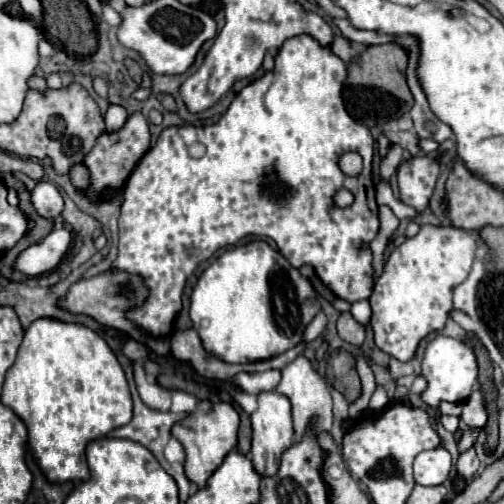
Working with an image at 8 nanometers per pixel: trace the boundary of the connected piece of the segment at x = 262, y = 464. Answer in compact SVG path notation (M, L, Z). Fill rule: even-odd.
M275 391L259 393L257 401L259 401L259 409L251 415L251 461L255 465L255 471L261 477L273 477L275 469L279 469L279 457L283 457L283 449L287 449L287 445L293 443L291 405L283 395L275 393Z

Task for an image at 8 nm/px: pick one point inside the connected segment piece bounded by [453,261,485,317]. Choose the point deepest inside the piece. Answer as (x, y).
(464, 296)

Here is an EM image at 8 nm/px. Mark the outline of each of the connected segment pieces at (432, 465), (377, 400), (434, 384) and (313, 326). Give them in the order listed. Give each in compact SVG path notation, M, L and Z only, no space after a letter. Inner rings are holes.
M447 449L421 451L413 463L415 481L419 485L441 485L451 471L451 455Z
M377 387L377 389L375 389L375 395L371 397L371 407L369 407L369 411L381 411L381 409L387 407L387 403L389 403L387 391L385 391L383 387Z
M437 335L425 349L423 375L429 381L427 391L421 395L427 405L439 407L441 401L465 401L477 385L477 361L473 349L459 339Z
M320 311L314 319L307 325L305 331L303 331L303 342L309 343L314 339L320 337L327 325L327 317L323 311Z

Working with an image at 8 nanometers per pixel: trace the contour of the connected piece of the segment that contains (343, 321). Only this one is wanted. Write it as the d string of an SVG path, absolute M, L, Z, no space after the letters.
M341 313L339 321L337 321L337 333L349 345L361 347L365 343L365 325L355 321L351 313Z

